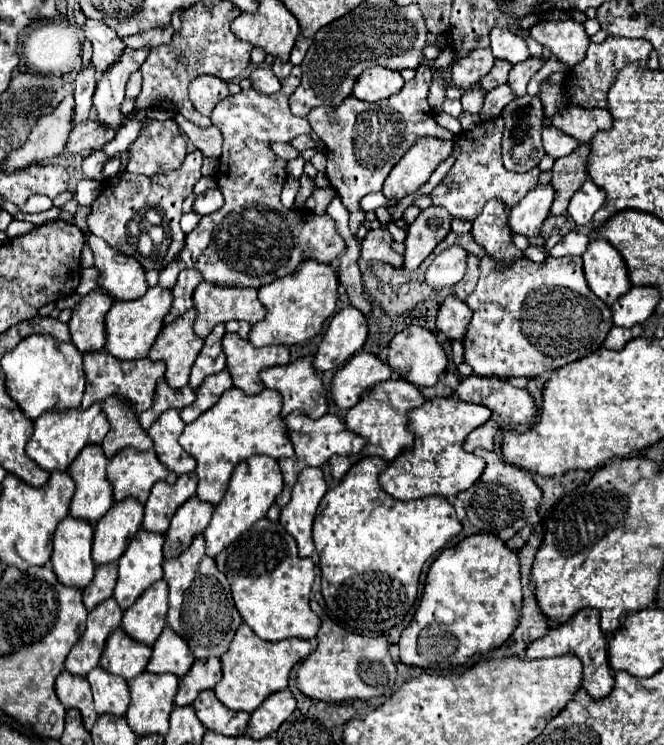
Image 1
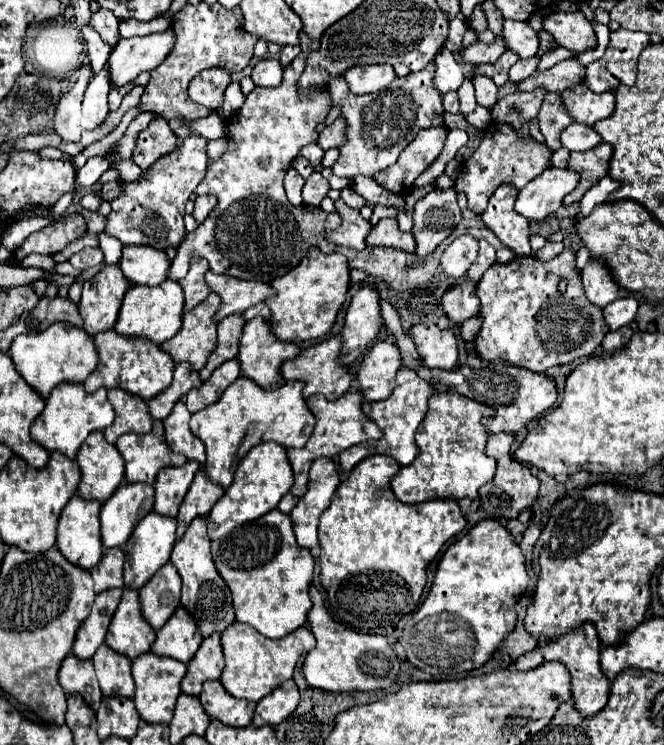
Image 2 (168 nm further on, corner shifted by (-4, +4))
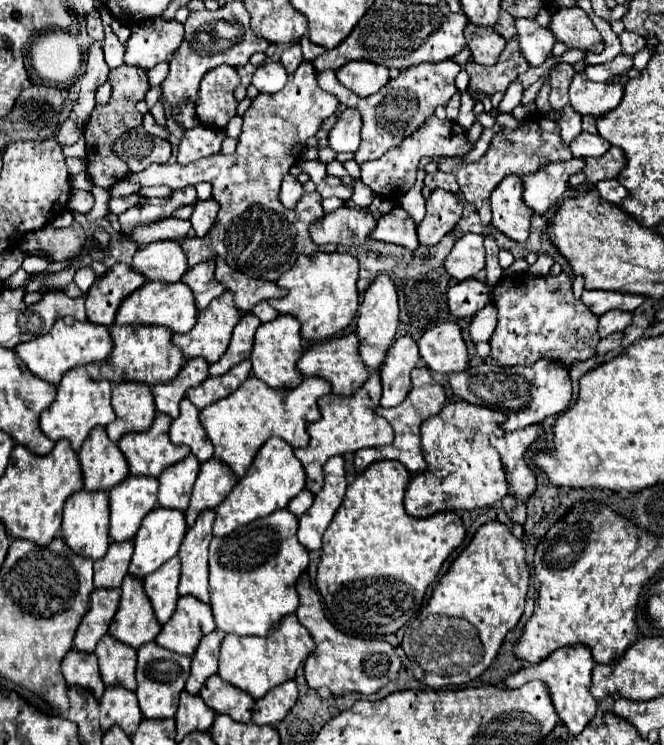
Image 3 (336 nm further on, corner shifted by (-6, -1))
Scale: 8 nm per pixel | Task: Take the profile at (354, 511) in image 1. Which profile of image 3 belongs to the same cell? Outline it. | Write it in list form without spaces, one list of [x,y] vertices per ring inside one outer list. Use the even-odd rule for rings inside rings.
[[[378,461],[374,465],[370,465],[364,473],[360,473],[352,485],[348,485],[346,489],[346,497],[340,505],[340,509],[336,511],[332,523],[328,525],[326,533],[324,533],[324,545],[322,545],[322,559],[318,563],[318,575],[316,575],[316,587],[326,603],[326,609],[328,609],[328,615],[334,623],[334,627],[346,635],[354,635],[354,637],[378,637],[378,635],[388,635],[388,633],[396,633],[406,621],[410,621],[422,607],[422,601],[424,601],[424,593],[428,589],[428,585],[438,577],[444,561],[450,557],[450,553],[454,549],[458,549],[464,541],[464,525],[460,521],[460,517],[456,513],[438,513],[434,517],[428,517],[428,519],[414,519],[410,517],[406,511],[404,511],[404,491],[410,483],[410,471],[398,463],[398,461]]]

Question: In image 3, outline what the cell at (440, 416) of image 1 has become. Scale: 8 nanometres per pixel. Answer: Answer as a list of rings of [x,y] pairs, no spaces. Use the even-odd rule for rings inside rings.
[[[466,401],[448,403],[438,415],[430,417],[420,431],[428,469],[410,479],[404,497],[408,515],[424,519],[442,511],[484,509],[508,495],[504,465],[498,457],[498,451],[490,445],[490,435],[504,435],[492,409]]]

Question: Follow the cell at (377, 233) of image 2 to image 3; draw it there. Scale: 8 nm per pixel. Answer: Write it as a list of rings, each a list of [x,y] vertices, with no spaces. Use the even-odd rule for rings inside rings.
[[[394,207],[390,213],[382,215],[376,223],[374,233],[370,233],[370,237],[384,243],[402,245],[412,251],[418,247],[416,223],[402,207]]]

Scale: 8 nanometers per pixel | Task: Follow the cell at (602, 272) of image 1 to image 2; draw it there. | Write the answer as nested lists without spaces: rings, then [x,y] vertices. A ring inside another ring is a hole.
[[[590,260],[584,270],[582,270],[582,282],[584,282],[584,292],[588,300],[600,308],[608,306],[616,298],[632,296],[626,288],[620,288],[612,280],[612,272],[608,272],[608,266],[604,266],[602,260]]]

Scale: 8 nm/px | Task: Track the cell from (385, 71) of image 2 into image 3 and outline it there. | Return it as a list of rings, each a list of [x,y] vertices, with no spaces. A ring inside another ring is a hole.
[[[352,61],[352,65],[344,65],[336,71],[336,77],[344,87],[352,89],[358,97],[374,95],[390,79],[386,65],[370,65],[366,61]]]

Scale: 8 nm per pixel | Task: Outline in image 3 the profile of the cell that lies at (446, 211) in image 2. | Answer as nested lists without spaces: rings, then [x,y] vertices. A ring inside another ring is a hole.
[[[434,189],[426,199],[426,217],[418,225],[418,239],[422,245],[436,245],[446,233],[454,229],[462,217],[462,199],[456,193]]]

